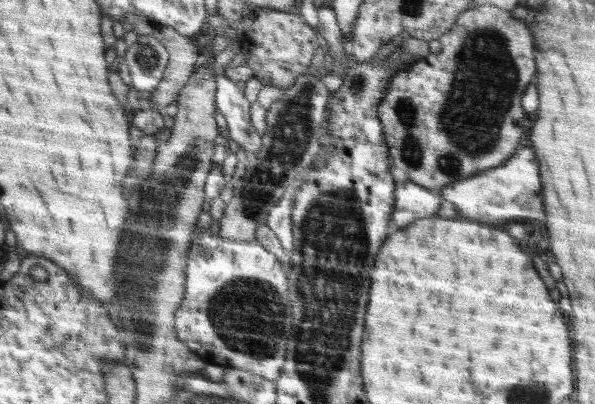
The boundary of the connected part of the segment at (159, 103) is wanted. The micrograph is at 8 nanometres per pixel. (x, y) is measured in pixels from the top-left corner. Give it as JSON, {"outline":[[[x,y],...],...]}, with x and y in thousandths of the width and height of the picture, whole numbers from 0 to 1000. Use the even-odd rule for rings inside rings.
{"outline":[[[286,64],[259,67],[254,84],[284,131],[284,156],[277,168],[272,203],[255,225],[259,272],[276,285],[277,267],[297,243],[303,223],[313,210],[319,183],[338,151],[333,141],[333,116],[323,92],[309,89]]]}

